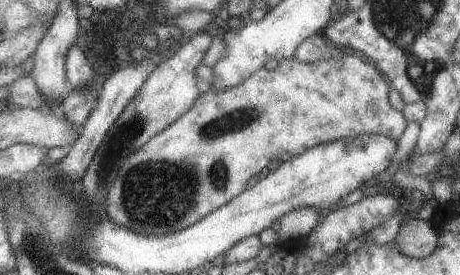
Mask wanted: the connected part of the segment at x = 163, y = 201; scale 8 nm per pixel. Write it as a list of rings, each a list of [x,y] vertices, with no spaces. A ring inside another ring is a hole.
[[[345,51],[343,57],[321,59],[315,63],[301,63],[297,59],[279,61],[275,69],[259,69],[239,85],[217,91],[209,87],[197,97],[191,109],[165,127],[161,133],[133,151],[117,169],[115,183],[105,195],[107,217],[141,235],[169,235],[185,227],[195,225],[201,217],[227,205],[239,197],[247,181],[257,175],[267,163],[289,161],[315,145],[329,145],[331,141],[349,141],[361,135],[385,135],[399,139],[407,127],[407,119],[401,111],[395,111],[387,101],[387,89],[383,75],[375,65],[365,61],[357,53]]]

